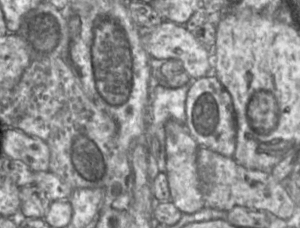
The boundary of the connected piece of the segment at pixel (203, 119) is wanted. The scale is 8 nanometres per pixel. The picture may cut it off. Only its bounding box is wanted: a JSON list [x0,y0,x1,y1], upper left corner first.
[185,74,237,158]

